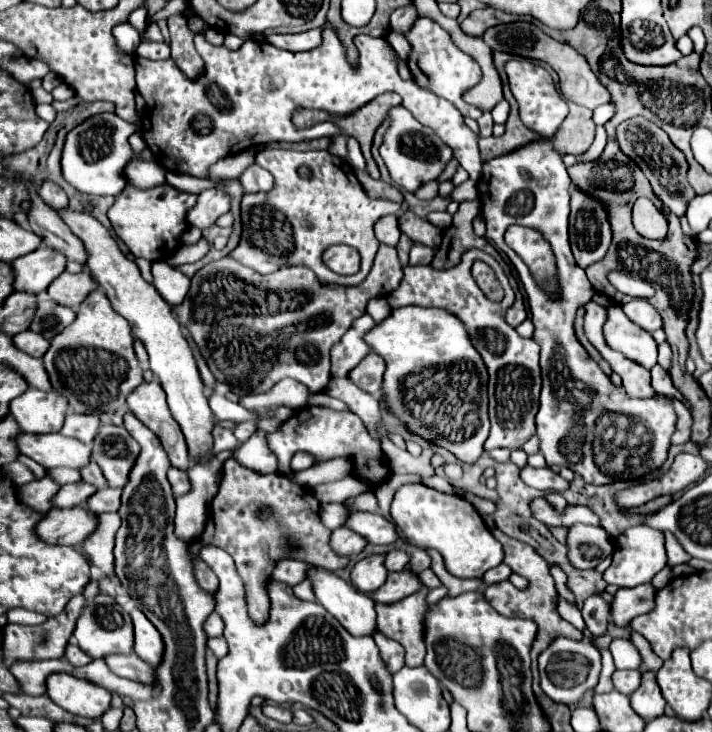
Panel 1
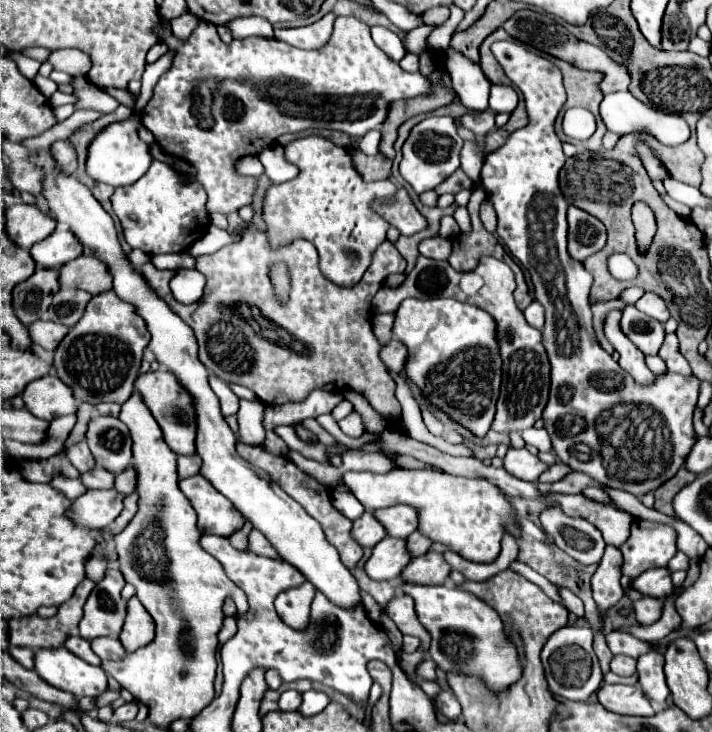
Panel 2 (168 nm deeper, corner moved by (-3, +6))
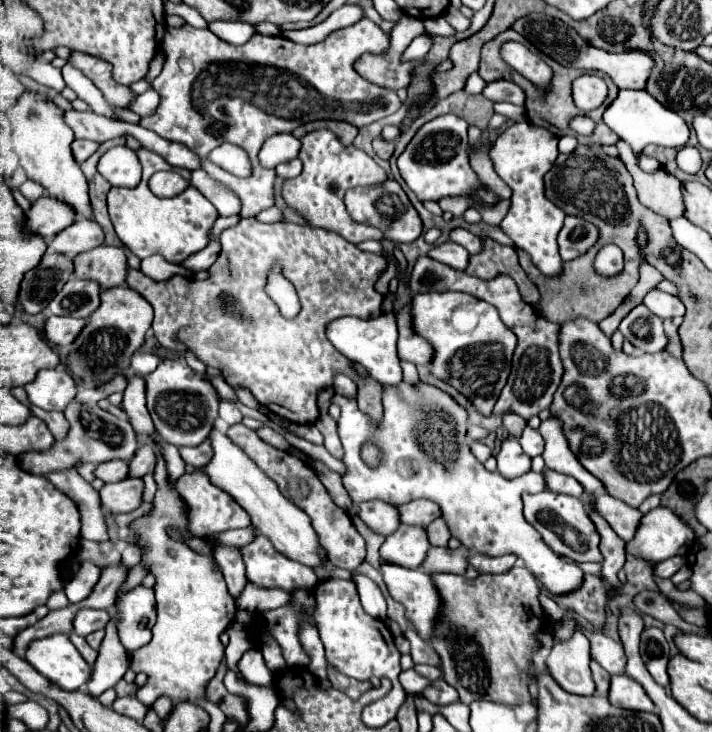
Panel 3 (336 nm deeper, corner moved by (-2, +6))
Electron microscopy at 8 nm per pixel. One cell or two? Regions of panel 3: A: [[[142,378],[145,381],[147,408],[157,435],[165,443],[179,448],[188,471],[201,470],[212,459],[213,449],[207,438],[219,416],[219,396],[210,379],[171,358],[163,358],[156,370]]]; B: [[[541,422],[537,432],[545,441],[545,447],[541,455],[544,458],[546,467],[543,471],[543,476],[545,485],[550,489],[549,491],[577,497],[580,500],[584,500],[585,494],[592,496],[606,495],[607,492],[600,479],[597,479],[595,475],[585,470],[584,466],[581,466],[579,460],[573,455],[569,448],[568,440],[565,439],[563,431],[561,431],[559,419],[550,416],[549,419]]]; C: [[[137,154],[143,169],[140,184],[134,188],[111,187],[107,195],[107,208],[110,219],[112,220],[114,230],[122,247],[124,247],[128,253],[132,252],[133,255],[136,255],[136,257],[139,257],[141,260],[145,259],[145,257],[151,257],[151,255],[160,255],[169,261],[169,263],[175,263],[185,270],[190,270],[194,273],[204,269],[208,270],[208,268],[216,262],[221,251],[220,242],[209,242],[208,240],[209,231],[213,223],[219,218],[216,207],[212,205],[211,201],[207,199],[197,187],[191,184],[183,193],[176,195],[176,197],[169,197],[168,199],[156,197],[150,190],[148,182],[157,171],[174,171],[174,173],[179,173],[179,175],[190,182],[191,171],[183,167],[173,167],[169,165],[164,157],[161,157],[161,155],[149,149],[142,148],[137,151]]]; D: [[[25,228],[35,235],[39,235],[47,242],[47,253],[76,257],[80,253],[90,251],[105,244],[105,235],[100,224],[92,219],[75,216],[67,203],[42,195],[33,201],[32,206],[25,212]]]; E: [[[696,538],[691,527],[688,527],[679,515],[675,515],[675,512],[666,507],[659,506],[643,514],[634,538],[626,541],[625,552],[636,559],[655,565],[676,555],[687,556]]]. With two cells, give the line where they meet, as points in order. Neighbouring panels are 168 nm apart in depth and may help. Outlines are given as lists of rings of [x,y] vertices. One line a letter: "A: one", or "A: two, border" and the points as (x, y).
A: two, border (207, 440), (203, 440), (195, 446), (181, 446), (179, 448)
B: two, border (546, 468), (571, 476), (587, 493)
C: two, border (209, 243), (196, 252), (192, 252), (178, 264)
D: two, border (76, 217), (70, 224), (46, 241)
E: one

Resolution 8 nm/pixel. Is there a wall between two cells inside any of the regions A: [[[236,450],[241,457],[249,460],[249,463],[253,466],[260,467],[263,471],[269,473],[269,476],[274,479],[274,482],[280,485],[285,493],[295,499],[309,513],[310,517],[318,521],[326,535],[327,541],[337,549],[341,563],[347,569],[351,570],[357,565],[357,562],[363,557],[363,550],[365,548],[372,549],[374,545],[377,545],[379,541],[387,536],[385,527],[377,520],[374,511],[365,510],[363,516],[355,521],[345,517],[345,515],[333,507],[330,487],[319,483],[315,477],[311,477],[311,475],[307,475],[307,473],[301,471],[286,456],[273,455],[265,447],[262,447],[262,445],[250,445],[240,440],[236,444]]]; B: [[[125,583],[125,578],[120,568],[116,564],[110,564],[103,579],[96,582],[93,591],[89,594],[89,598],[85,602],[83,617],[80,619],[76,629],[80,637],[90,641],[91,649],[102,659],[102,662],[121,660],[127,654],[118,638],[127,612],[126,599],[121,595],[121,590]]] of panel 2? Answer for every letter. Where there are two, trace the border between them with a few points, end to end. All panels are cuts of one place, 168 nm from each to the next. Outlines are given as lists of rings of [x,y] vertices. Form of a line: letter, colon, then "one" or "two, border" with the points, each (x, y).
A: two, border (353, 521), (351, 535), (364, 548)
B: two, border (117, 638), (103, 635), (96, 636), (90, 641)

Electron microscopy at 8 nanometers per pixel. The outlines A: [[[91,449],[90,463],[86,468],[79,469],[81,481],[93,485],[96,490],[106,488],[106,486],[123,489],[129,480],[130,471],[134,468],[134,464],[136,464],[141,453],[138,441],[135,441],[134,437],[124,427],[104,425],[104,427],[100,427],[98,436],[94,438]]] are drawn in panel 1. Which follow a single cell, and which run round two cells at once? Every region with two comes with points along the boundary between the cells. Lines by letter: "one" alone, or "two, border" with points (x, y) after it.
A: two, border (91, 460), (101, 470), (107, 485)

